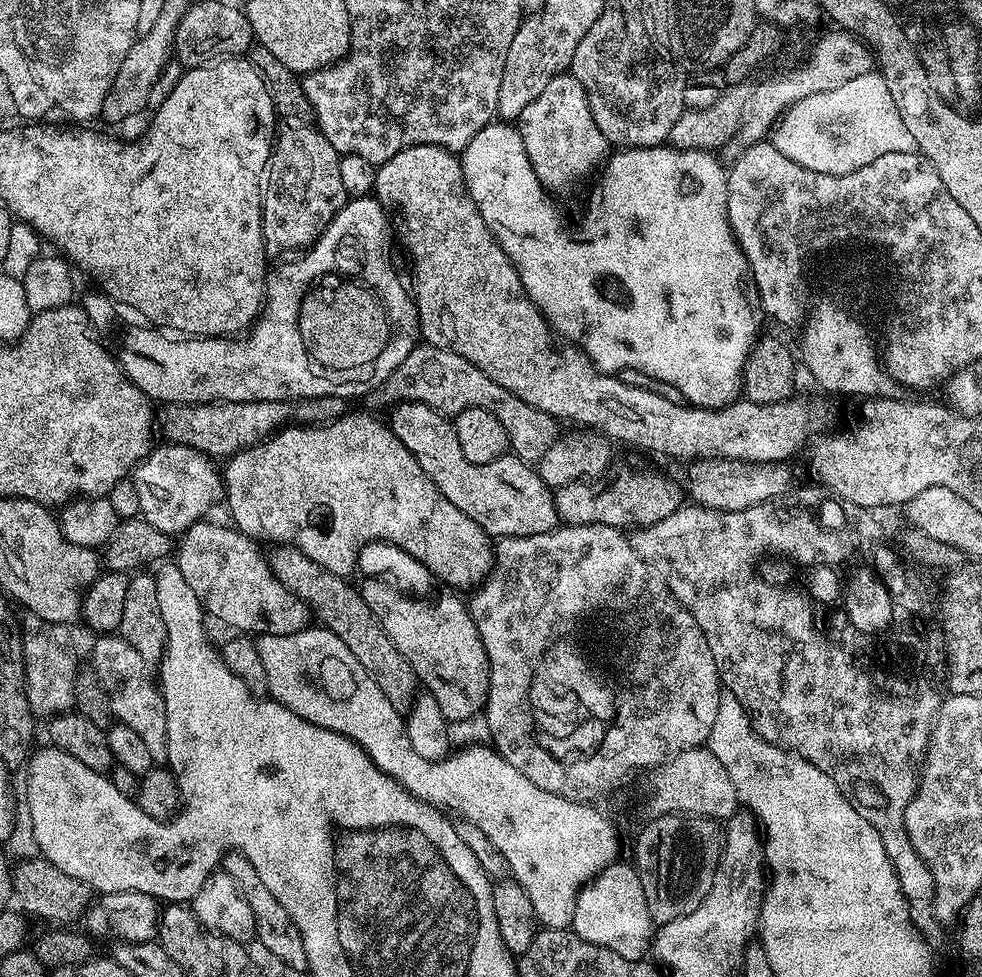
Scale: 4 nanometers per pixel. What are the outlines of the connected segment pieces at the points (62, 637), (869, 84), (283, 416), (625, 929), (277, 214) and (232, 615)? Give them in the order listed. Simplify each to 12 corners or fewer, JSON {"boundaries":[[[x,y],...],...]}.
{"boundaries":[[[25,615],[20,641],[32,715],[74,708],[72,628]],[[876,70],[791,104],[770,142],[818,174],[916,151]],[[278,402],[166,404],[158,432],[227,458],[285,427]],[[635,867],[585,884],[571,931],[643,961],[652,915]],[[312,124],[277,131],[262,181],[264,251],[312,247],[349,197]],[[205,518],[174,562],[205,613],[257,637],[298,634],[308,607],[257,541]]]}

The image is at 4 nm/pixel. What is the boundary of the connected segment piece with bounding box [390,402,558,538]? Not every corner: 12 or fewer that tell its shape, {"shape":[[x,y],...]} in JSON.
{"shape":[[400,402],[390,427],[489,537],[557,527],[529,461],[475,464],[449,417]]}

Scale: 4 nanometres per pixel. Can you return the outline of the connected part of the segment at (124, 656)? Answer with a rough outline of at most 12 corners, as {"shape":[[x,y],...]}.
{"shape":[[119,634],[90,667],[113,717],[168,763],[166,702],[153,669]]}

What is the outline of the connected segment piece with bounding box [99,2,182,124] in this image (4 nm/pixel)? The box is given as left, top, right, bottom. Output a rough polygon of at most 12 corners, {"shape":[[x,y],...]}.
{"shape":[[170,2],[137,39],[102,102],[120,124],[148,108],[173,55],[181,5]]}

